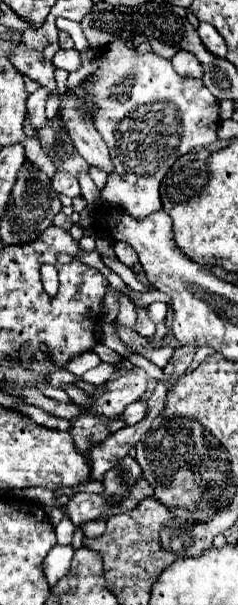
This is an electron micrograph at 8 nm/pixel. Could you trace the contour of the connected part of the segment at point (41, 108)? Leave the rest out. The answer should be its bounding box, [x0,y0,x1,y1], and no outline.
[27,86,47,130]

